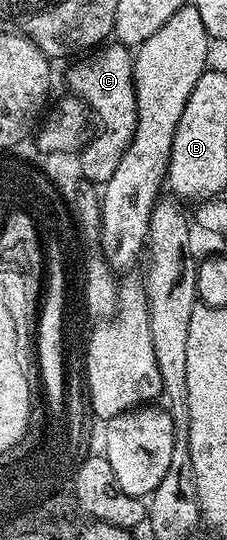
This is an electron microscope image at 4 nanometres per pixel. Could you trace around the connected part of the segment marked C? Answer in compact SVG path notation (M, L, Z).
M109 42L102 45L99 49L92 51L89 55L74 61L74 64L67 74L68 91L84 100L90 111L101 120L103 130L100 136L93 140L88 139L80 149L77 163L79 165L80 177L86 181L97 182L97 184L107 183L117 170L117 164L121 160L121 155L125 152L132 142L133 134L136 132L137 102L134 77L134 55L132 51L124 44L118 42Z

